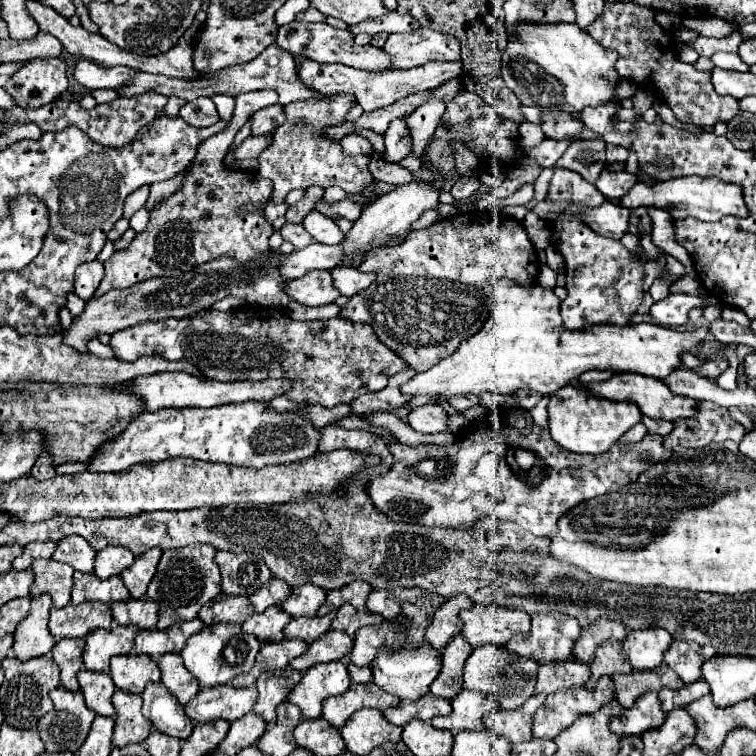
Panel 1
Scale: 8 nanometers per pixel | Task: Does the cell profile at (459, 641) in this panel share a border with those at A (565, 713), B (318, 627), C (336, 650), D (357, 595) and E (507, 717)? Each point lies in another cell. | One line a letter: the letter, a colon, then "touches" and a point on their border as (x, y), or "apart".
A: apart
B: apart
C: apart
D: apart
E: apart

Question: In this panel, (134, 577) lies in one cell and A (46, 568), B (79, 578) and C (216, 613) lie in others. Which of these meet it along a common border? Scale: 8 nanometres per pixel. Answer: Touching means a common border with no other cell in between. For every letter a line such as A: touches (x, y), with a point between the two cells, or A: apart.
A: apart
B: touches (124, 585)
C: apart

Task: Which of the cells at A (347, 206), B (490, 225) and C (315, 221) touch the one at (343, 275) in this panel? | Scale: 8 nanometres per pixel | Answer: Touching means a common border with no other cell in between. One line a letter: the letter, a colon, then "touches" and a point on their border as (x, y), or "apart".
A: apart
B: touches (368, 285)
C: apart

